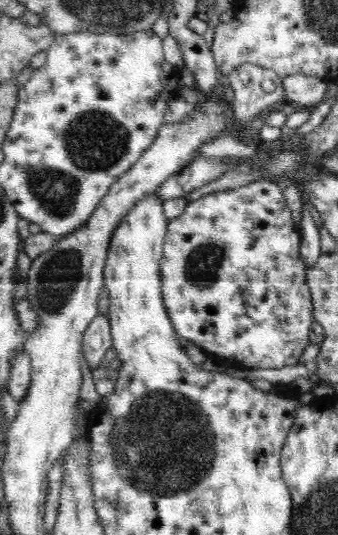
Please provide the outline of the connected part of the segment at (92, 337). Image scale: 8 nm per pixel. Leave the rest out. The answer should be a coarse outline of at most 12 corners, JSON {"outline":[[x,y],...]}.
{"outline":[[98,315],[82,338],[91,371],[111,348],[110,320]]}

